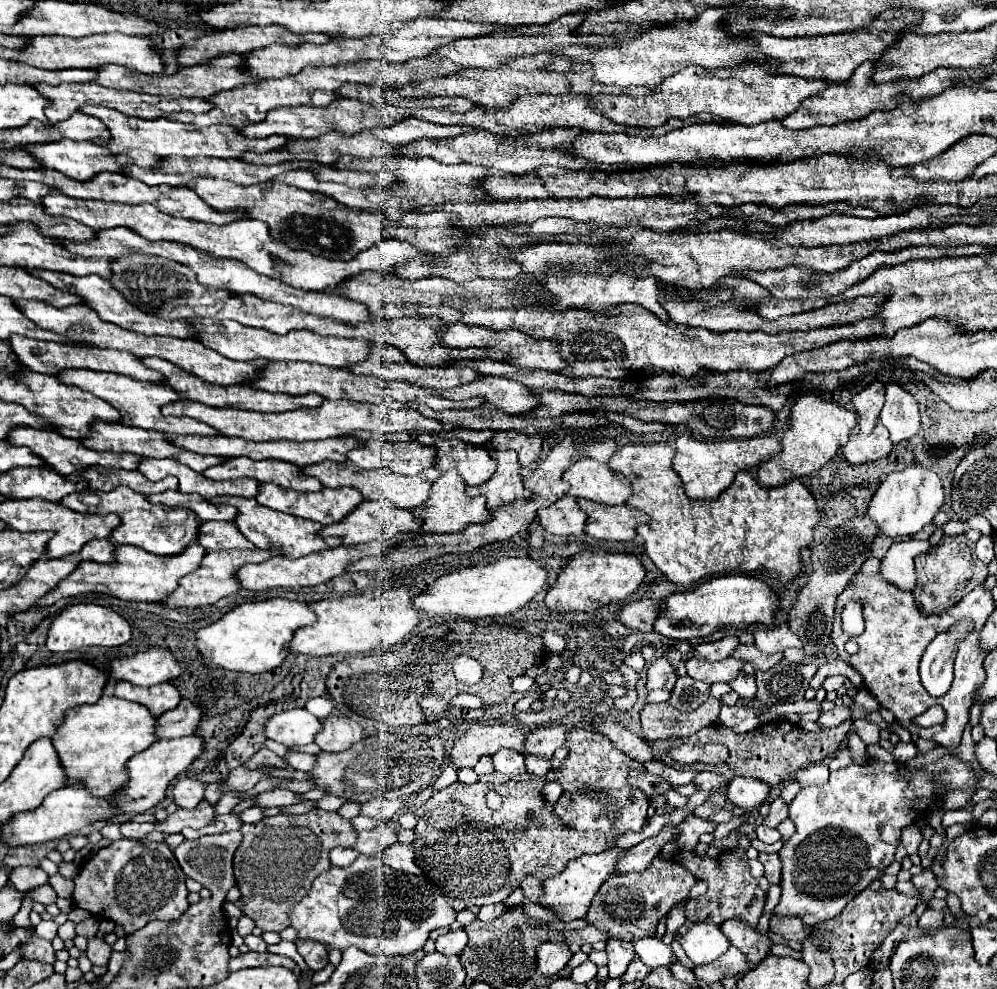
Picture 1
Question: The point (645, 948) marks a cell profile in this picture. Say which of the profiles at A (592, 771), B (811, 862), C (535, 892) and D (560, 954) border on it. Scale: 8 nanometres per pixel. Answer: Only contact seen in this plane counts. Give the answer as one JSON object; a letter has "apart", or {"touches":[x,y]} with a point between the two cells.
{"A":"apart","B":"apart","C":"apart","D":"apart"}

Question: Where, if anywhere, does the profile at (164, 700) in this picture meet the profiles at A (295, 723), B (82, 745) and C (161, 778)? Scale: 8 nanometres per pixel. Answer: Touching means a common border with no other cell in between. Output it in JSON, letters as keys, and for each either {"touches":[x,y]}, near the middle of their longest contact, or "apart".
{"A":"apart","B":{"touches":[137,703]},"C":"apart"}

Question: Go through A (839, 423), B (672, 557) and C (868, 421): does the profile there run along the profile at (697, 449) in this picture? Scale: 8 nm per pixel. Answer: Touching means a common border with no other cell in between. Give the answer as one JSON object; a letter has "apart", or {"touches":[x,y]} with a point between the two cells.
{"A":{"touches":[772,455]},"B":{"touches":[701,499]},"C":"apart"}

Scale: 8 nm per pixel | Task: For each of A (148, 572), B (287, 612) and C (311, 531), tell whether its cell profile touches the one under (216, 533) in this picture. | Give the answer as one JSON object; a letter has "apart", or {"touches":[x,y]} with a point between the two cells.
{"A":{"touches":[201,544]},"B":"apart","C":{"touches":[242,533]}}

